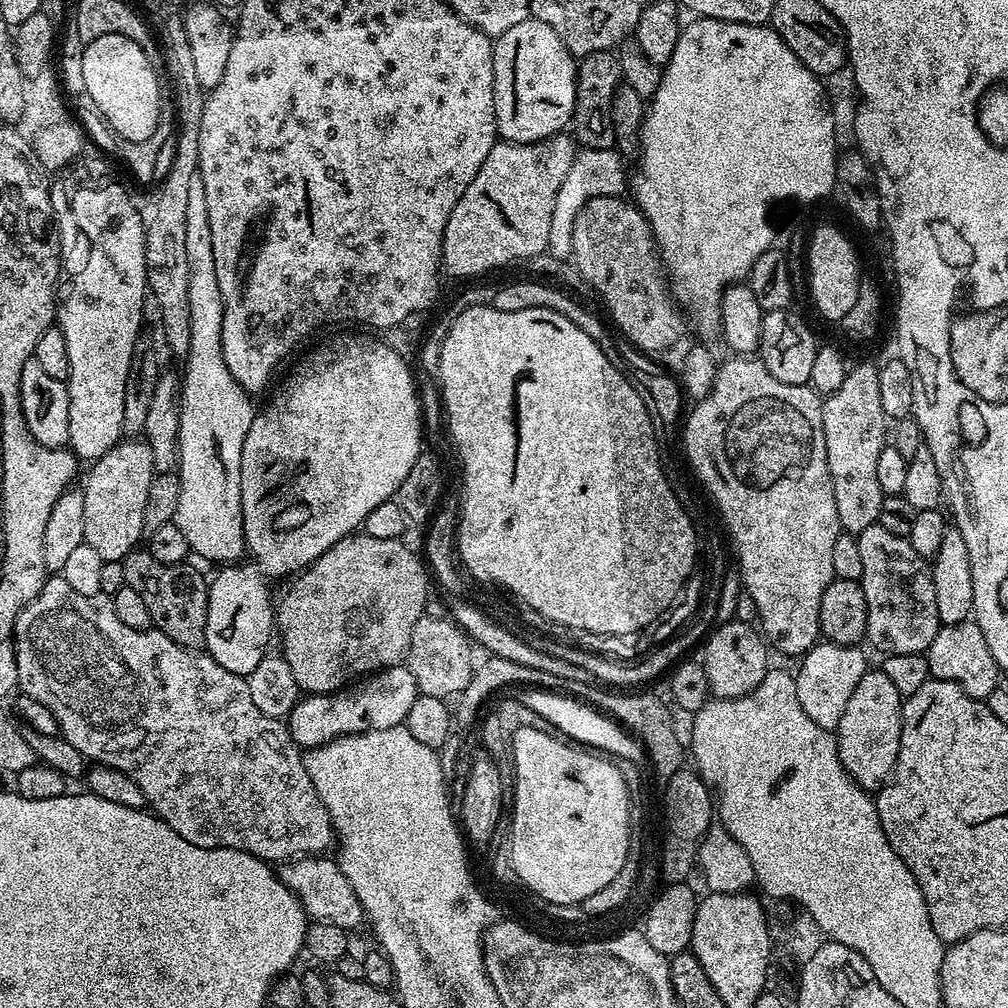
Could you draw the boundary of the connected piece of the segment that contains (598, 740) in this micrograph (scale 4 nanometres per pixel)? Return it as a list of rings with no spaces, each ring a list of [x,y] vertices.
[[[535,686],[521,691],[518,697],[535,713],[540,714],[542,718],[549,719],[554,726],[558,726],[559,730],[568,734],[570,740],[577,745],[587,746],[589,749],[599,750],[601,753],[611,754],[613,757],[621,756],[639,766],[645,763],[646,753],[643,744],[629,735],[617,721],[609,718],[603,711],[601,711],[602,713],[595,712],[594,709],[587,708],[589,706],[587,703],[565,696],[556,690],[545,690]]]

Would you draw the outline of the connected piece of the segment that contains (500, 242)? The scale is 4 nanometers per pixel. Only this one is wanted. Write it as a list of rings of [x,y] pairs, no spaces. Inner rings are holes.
[[[571,135],[551,136],[533,144],[498,142],[486,154],[482,170],[458,198],[444,231],[442,264],[452,276],[480,276],[515,260],[543,256],[550,242],[554,198],[562,190],[578,145]]]

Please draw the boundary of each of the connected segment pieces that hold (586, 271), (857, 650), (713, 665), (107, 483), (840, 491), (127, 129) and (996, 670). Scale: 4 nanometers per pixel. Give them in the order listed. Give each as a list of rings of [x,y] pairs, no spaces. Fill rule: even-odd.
[[[599,196],[586,202],[586,206],[574,222],[574,246],[570,260],[580,271],[583,283],[589,284],[604,299],[604,304],[608,307],[613,322],[620,327],[621,334],[634,347],[641,348],[644,352],[660,352],[663,348],[674,347],[683,338],[686,316],[678,307],[670,291],[666,269],[661,261],[647,218],[640,213],[635,203],[625,200]]]
[[[818,642],[799,661],[800,672],[795,673],[798,700],[802,702],[806,714],[810,714],[814,722],[818,722],[818,726],[835,730],[840,725],[842,714],[847,710],[854,694],[854,686],[862,682],[864,673],[870,668],[862,649],[863,647],[855,644]]]
[[[732,620],[729,624],[713,630],[702,657],[704,673],[708,676],[708,686],[713,697],[733,700],[750,694],[750,690],[758,687],[762,678],[769,672],[770,645],[767,639],[755,627],[753,628],[744,620]]]
[[[124,438],[102,458],[91,461],[82,491],[86,502],[85,545],[100,562],[120,562],[137,547],[145,535],[146,494],[154,475],[152,451],[140,438]]]
[[[853,363],[846,382],[823,401],[822,422],[826,438],[826,458],[834,485],[834,502],[838,506],[840,527],[845,533],[859,534],[877,523],[885,495],[878,486],[878,454],[886,447],[886,417],[878,386],[879,367]]]
[[[102,34],[96,36],[94,42],[84,45],[84,53],[82,54],[82,76],[86,78],[86,90],[90,92],[94,103],[101,114],[104,115],[104,121],[112,128],[121,140],[129,140],[130,142],[146,142],[153,134],[155,127],[159,125],[160,113],[162,105],[160,105],[160,80],[156,77],[158,71],[157,65],[150,62],[150,58],[146,58],[146,54],[142,54],[142,46],[138,46],[138,42],[130,42],[130,38],[126,38],[122,34]]]
[[[975,619],[943,625],[938,634],[934,634],[934,642],[930,642],[926,655],[931,679],[954,682],[970,698],[987,701],[989,694],[1001,687],[1000,667],[994,654],[990,654],[990,646],[986,646],[986,634],[982,634]]]

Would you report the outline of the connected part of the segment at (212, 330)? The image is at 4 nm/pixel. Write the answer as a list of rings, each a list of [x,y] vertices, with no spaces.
[[[199,178],[190,182],[190,196],[187,199],[186,209],[186,253],[187,269],[189,270],[189,306],[190,306],[190,348],[186,359],[183,361],[182,383],[180,386],[180,443],[178,445],[178,475],[180,478],[180,493],[178,494],[178,510],[174,522],[178,530],[186,538],[189,549],[196,552],[204,560],[217,560],[217,565],[228,566],[233,562],[245,559],[246,545],[244,542],[244,519],[242,518],[242,442],[246,442],[246,434],[250,434],[250,422],[257,414],[257,409],[252,408],[253,397],[245,391],[226,370],[226,358],[222,358],[222,318],[224,307],[222,306],[222,290],[218,290],[218,274],[214,274],[214,250],[210,242],[210,218],[206,214],[206,194]]]

